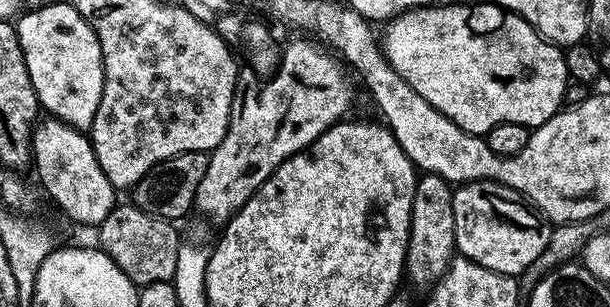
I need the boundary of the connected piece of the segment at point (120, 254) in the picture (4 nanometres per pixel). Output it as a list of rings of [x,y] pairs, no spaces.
[[[133,203],[116,204],[114,209],[97,227],[98,248],[107,253],[125,271],[125,275],[136,285],[142,287],[149,283],[174,282],[177,271],[177,251],[181,244],[176,226],[157,215],[141,211]]]

